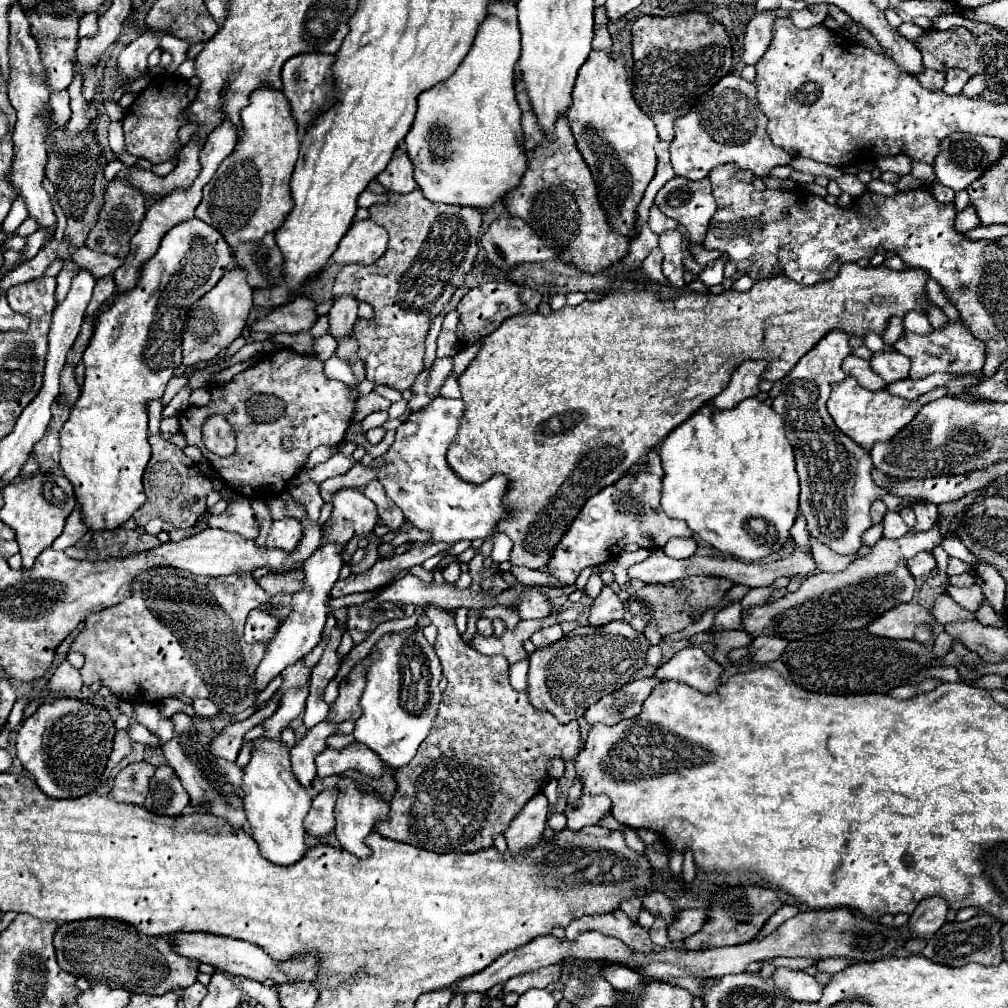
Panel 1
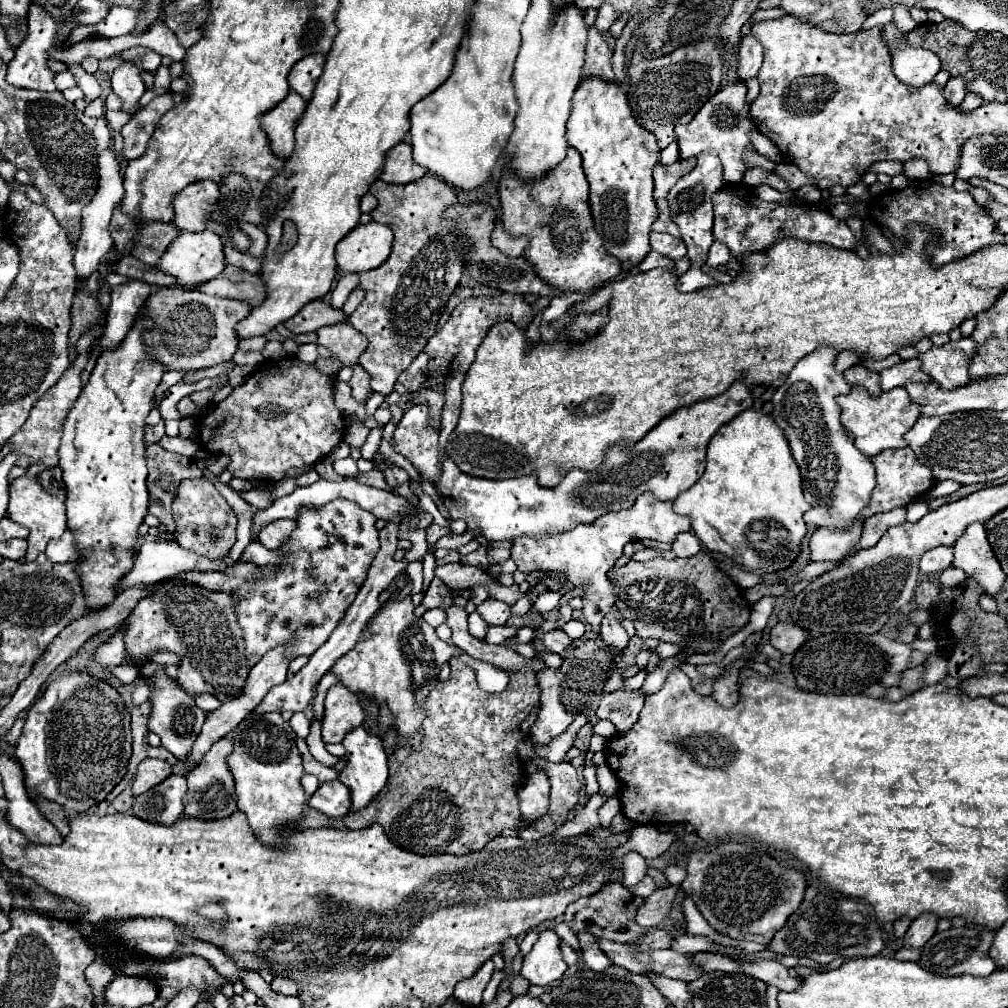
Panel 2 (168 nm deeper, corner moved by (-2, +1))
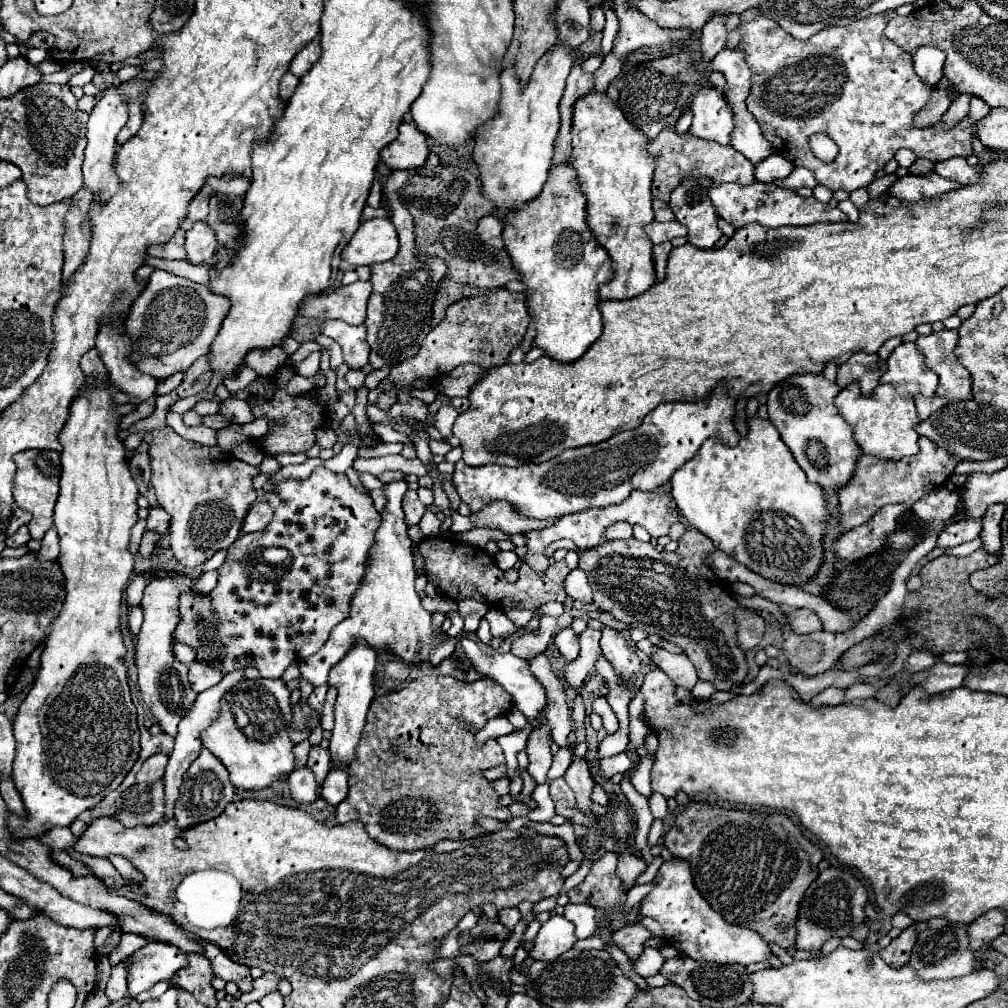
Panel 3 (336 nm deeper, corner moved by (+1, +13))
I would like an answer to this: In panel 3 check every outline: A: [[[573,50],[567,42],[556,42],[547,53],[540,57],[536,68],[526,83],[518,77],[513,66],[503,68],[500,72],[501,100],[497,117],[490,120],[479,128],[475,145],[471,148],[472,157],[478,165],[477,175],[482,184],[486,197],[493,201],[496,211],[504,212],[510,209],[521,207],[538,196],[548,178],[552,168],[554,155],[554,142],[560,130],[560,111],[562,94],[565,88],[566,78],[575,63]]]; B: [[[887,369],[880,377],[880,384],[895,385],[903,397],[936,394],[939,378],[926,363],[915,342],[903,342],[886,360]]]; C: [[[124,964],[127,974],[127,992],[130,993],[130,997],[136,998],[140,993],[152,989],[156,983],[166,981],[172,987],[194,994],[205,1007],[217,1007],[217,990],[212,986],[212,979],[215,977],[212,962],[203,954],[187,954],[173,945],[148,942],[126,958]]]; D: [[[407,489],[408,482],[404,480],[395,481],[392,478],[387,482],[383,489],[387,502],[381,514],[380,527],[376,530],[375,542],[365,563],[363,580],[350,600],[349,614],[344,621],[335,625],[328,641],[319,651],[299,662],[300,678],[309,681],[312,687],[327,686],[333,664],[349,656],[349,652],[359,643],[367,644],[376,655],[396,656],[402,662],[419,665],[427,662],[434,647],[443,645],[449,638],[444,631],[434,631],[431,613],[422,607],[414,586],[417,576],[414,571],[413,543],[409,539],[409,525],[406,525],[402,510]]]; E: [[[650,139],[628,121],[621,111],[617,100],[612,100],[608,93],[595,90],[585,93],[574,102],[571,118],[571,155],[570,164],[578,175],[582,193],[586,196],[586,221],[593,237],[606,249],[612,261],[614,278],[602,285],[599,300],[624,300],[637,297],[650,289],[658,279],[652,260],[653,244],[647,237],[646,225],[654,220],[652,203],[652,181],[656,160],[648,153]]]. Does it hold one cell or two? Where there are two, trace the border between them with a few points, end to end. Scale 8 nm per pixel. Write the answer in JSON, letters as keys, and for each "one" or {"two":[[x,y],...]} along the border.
{"A":"one","B":"one","C":{"two":[[187,954],[186,963],[169,981]]},"D":"one","E":"one"}

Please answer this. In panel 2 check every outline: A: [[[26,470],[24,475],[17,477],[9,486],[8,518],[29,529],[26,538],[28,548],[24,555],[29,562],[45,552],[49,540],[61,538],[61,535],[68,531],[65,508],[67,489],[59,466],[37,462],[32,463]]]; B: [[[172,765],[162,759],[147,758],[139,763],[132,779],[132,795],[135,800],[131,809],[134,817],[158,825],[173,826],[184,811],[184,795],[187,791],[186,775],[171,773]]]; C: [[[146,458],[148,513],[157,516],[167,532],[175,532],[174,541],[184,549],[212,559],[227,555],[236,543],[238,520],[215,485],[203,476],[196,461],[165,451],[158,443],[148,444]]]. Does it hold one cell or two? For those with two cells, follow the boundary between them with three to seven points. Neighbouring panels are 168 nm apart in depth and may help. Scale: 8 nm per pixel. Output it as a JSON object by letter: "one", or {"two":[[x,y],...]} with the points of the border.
{"A":"one","B":{"two":[[172,773],[153,786],[135,798]]},"C":{"two":[[202,475],[184,478],[176,487],[171,504],[174,531]]}}

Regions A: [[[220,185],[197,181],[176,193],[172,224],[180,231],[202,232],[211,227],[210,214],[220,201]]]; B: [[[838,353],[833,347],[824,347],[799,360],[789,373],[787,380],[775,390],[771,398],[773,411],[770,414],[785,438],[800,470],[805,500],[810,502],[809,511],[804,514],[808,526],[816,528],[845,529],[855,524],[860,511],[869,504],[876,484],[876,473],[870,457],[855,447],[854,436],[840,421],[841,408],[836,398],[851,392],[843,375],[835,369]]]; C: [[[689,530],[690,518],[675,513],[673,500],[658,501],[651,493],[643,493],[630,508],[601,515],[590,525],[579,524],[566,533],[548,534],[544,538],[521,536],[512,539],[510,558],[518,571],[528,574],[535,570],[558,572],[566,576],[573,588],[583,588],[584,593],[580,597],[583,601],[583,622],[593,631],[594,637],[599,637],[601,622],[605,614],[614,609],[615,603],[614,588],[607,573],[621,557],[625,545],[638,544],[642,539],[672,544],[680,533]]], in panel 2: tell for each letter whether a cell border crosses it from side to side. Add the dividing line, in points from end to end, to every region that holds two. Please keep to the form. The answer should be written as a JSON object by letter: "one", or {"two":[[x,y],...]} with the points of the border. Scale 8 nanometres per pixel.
{"A":"one","B":"one","C":"one"}

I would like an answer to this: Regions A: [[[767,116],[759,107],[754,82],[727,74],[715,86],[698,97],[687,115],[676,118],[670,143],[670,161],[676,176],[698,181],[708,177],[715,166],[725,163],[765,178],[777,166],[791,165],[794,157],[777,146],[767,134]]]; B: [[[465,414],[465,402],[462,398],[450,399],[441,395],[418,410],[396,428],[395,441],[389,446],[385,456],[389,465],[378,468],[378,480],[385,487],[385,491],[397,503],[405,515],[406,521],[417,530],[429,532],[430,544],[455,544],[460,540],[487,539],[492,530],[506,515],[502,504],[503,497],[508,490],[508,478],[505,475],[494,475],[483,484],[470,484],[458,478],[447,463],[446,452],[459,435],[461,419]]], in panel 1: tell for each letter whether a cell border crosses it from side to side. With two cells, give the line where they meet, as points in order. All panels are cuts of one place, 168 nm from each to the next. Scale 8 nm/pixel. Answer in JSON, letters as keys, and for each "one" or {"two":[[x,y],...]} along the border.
{"A":"one","B":"one"}

